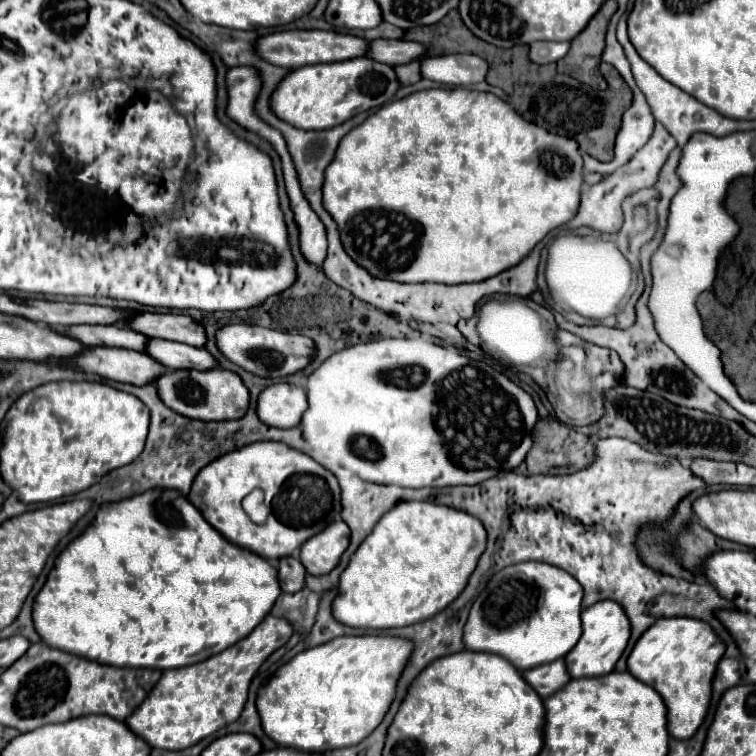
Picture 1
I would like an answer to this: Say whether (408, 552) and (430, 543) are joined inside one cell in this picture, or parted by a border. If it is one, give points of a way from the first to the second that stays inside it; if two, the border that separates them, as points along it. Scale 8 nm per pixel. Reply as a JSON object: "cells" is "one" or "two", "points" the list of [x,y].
{"cells":"one","points":[[421,552]]}

